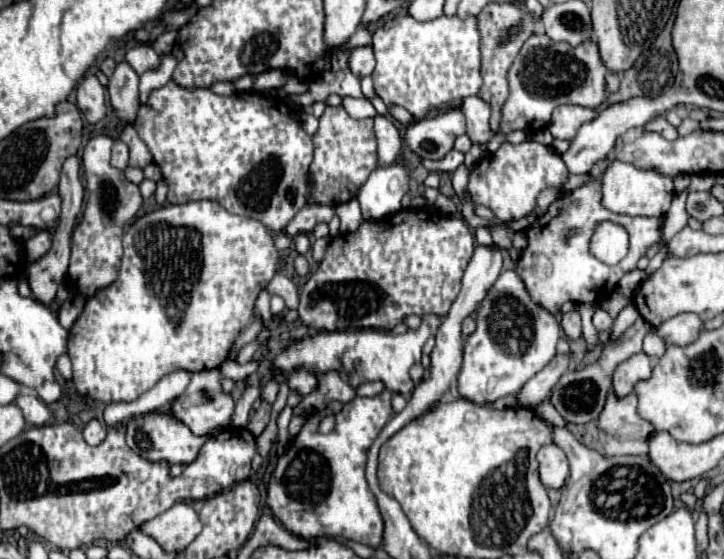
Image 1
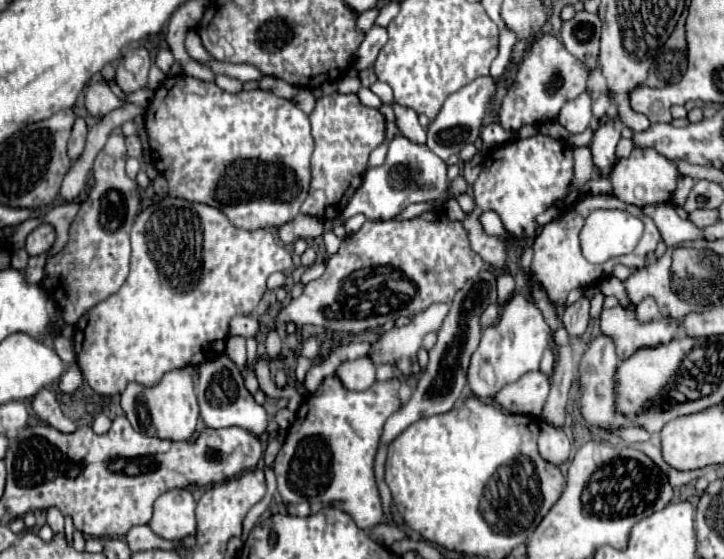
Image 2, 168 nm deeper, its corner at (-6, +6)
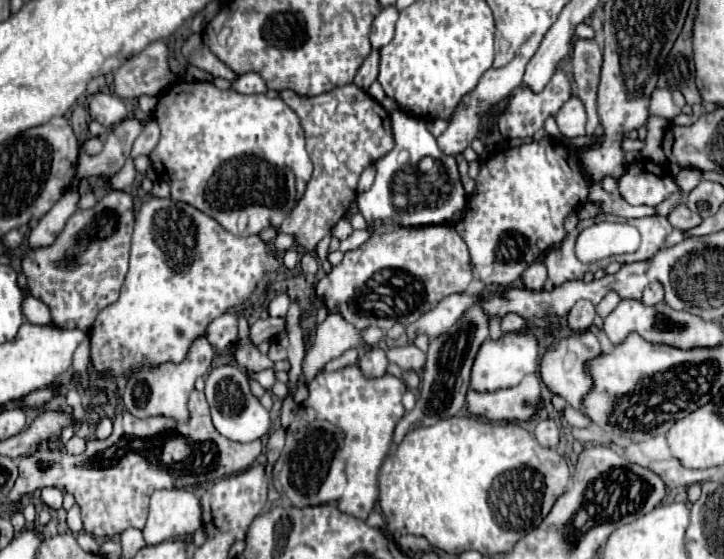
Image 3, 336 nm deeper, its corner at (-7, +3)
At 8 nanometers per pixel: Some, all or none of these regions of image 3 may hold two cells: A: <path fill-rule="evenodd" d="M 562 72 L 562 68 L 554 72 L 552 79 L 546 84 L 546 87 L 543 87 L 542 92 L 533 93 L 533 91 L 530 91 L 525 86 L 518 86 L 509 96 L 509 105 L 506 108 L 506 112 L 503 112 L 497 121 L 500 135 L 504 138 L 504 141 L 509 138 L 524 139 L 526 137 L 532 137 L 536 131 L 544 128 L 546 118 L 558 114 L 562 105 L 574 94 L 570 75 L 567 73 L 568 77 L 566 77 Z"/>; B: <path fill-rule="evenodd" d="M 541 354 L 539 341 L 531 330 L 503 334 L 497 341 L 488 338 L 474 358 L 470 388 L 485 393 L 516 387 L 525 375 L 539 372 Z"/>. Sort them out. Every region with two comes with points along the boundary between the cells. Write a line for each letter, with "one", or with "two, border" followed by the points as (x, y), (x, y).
A: one
B: one

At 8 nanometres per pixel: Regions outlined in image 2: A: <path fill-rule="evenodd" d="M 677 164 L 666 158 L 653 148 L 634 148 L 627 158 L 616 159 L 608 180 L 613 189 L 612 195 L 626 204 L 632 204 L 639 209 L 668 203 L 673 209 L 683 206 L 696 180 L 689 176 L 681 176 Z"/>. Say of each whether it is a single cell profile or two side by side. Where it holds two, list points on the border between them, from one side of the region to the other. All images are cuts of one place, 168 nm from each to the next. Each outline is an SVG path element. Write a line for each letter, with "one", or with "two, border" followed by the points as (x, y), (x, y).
A: two, border (681, 176), (674, 189), (668, 202)

